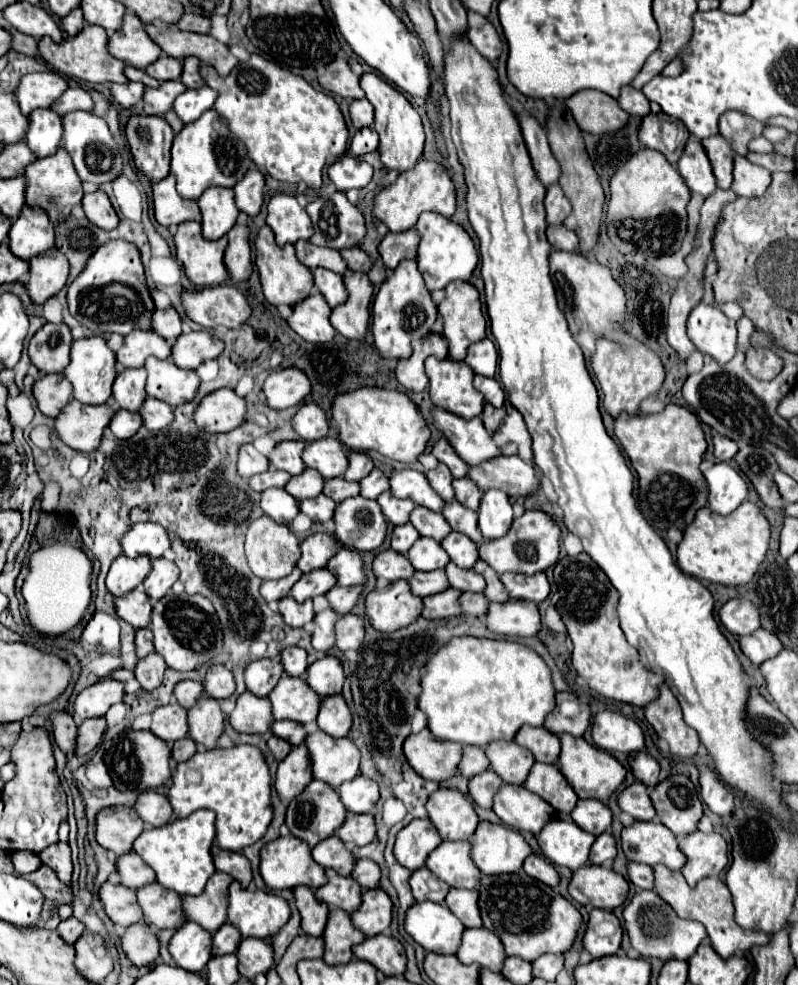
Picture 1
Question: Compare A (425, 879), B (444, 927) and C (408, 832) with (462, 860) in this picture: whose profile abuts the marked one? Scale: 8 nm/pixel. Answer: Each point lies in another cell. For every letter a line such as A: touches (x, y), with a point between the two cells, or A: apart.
A: touches (437, 876)
B: apart
C: touches (430, 852)

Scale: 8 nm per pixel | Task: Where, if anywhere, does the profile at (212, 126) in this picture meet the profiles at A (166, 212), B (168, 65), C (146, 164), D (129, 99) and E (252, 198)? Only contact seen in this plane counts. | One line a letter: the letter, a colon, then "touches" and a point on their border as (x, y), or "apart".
A: touches (178, 191)
B: apart
C: touches (170, 154)
D: apart
E: touches (243, 176)

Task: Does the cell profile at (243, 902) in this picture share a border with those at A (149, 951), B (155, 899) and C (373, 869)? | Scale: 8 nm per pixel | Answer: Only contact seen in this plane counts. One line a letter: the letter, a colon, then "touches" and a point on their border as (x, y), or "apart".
A: apart
B: apart
C: apart

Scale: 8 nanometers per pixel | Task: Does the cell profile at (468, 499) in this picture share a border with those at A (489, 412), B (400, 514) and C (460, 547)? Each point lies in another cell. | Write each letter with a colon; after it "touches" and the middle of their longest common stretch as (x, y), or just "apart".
A: apart
B: apart
C: apart

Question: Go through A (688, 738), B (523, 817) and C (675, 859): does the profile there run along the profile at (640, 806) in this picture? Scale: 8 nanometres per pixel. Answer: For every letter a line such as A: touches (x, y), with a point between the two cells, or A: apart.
A: apart
B: apart
C: touches (645, 820)

